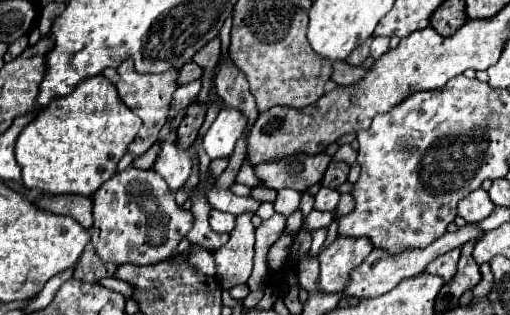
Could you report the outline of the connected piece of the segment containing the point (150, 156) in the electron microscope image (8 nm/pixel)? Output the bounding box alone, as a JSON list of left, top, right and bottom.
[130,144,158,170]

